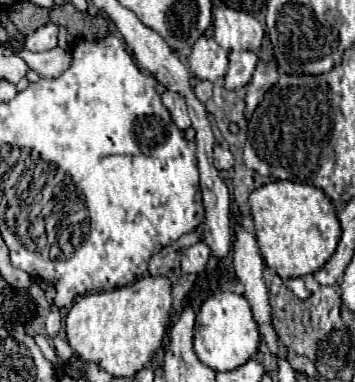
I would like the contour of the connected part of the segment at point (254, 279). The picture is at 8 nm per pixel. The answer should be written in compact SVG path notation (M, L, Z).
M237 227L235 235L235 247L233 247L233 265L239 281L245 285L245 297L251 303L255 321L259 325L259 331L263 339L269 345L271 353L277 353L277 335L271 325L271 307L267 299L267 287L263 283L263 269L265 263L257 251L257 241L255 237L243 229Z

